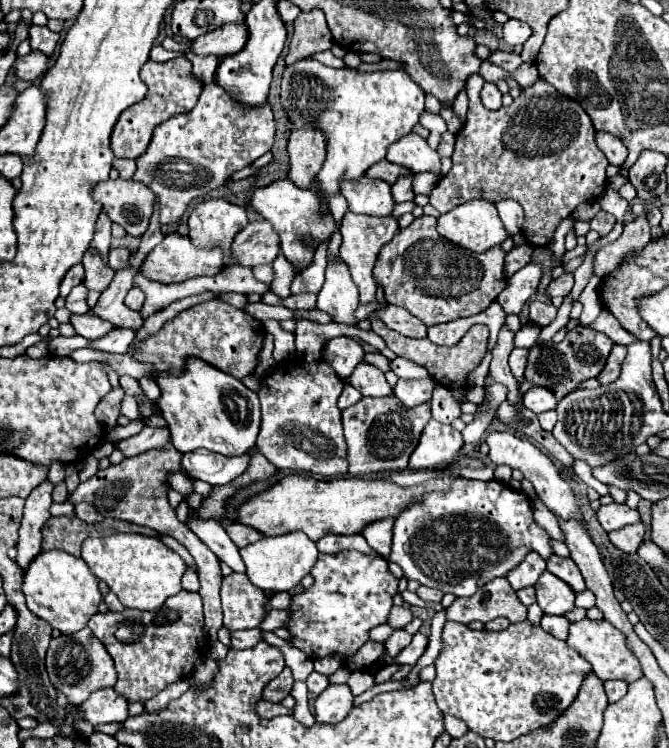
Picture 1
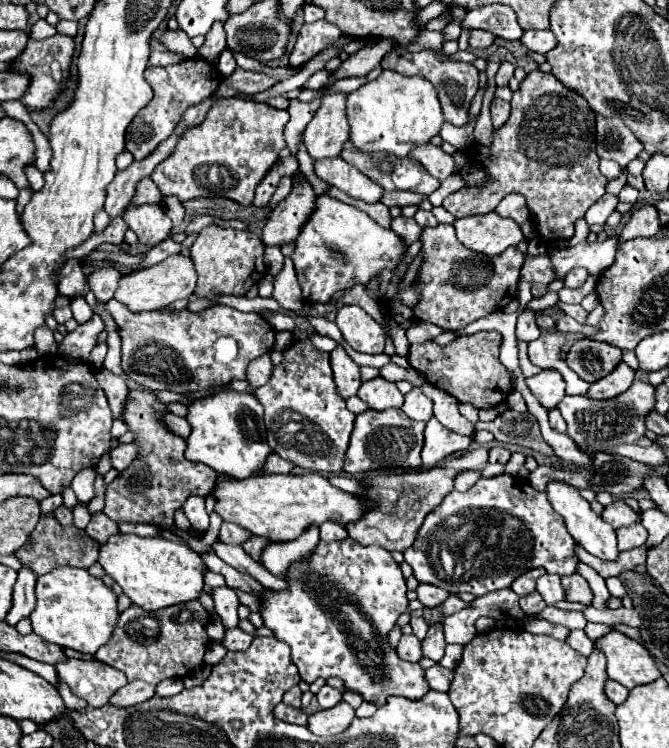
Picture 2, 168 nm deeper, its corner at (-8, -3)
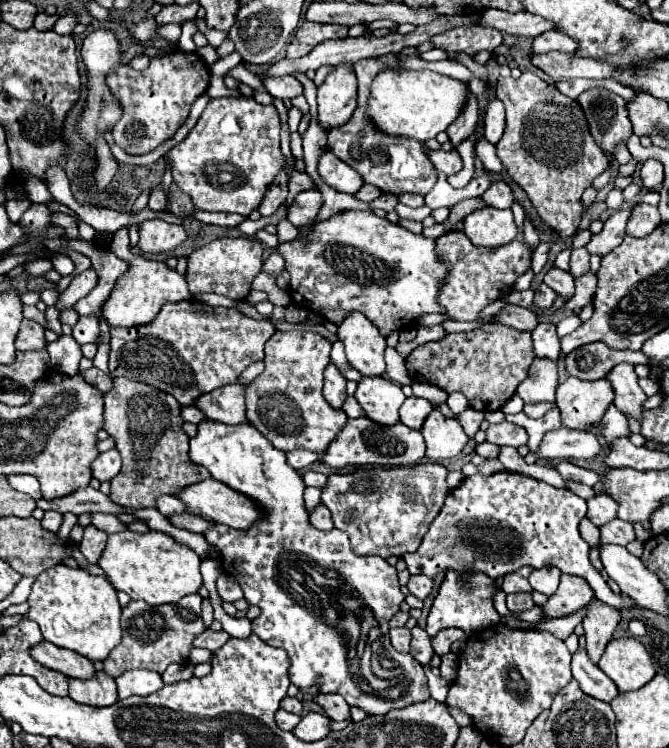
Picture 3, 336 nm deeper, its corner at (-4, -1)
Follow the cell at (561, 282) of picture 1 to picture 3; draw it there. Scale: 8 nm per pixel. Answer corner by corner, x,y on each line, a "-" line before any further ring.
585,247
573,249
571,251
571,271
569,273
573,277
581,277
587,271
589,271
589,251

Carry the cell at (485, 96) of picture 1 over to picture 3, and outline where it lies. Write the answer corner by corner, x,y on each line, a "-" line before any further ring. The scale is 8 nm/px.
493,99
489,103
487,115
485,115
485,139
489,143
497,145
503,135
503,129
505,129
505,109
499,99

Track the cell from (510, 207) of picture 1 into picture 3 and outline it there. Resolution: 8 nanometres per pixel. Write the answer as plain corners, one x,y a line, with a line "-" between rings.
493,177
489,189
481,195
481,199
483,199
487,205
497,207
497,209
507,209
507,207
511,207
511,203
513,203
511,189
509,189
507,183
503,183
499,177

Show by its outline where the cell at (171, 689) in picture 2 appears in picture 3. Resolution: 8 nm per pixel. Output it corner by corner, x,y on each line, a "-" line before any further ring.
185,661
185,663
173,663
171,667
167,667
163,671
163,681
167,685
175,683
175,681
181,681
181,679
189,679
193,675
193,663
191,661

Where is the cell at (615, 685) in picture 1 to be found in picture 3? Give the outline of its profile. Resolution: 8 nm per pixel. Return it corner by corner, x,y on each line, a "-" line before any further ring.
579,649
573,655
573,677
579,681
581,691
593,699
611,703
619,695
615,683
597,665
591,663
585,649

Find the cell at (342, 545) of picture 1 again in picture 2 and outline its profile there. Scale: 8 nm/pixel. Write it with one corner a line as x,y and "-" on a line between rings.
323,523
323,529
321,529
323,541
343,541
347,537
349,537
347,529
339,527
339,523

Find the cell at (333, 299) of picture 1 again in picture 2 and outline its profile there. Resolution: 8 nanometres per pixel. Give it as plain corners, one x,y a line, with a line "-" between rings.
343,305
337,309
337,319
343,339
361,353
383,353
385,331
359,305

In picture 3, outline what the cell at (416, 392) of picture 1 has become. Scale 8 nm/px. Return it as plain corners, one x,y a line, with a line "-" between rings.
409,397
405,399
405,403
401,405
399,413
401,413
401,423
407,425
409,429
421,429
425,417
433,411
431,405
427,405
427,401
419,399
419,397

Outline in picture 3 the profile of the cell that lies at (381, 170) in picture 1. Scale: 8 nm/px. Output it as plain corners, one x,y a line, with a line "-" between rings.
369,57
369,59
355,63
355,73
359,79
359,99
357,99
359,105
357,105
353,117
345,125
341,125
337,129
329,129
327,149
333,155
337,155
341,161
345,161
349,167
353,167
363,177
365,183
375,185
383,193
427,195
437,181
437,171
435,171
433,163
427,159
427,153
423,151
425,149
423,143
409,139
409,137
391,137
391,135
379,131
377,125
367,115
367,99
369,99
371,81
383,69
387,69
387,65
381,63
377,57

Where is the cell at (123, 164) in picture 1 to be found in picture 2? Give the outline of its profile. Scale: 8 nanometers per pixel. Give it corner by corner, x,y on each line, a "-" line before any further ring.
145,177
143,181
137,183
137,191
135,191
135,203
159,203
161,195
159,189
153,185
151,177

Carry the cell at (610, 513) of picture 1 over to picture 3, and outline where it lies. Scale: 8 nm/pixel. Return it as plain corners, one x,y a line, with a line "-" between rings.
597,493
595,497
587,499
587,519
597,527
601,527
607,521
613,521
615,509
615,501
611,501
611,497
607,497
605,493

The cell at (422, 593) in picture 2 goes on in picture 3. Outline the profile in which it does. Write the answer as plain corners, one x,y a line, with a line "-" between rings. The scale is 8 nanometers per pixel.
413,575
407,583
411,595
415,595
417,599
425,599
429,593
431,593
431,579
425,577
425,575

